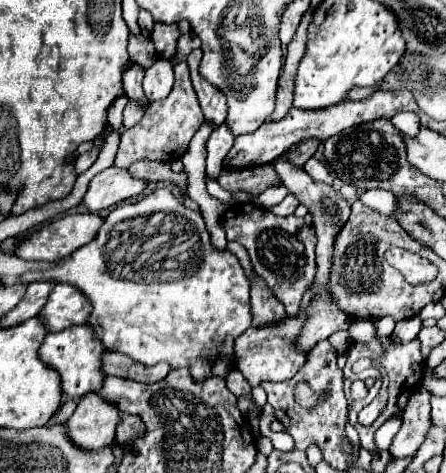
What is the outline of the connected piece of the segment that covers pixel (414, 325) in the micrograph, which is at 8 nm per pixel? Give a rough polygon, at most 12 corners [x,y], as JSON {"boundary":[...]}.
{"boundary":[[419,316],[399,320],[395,336],[401,342],[417,338]]}

